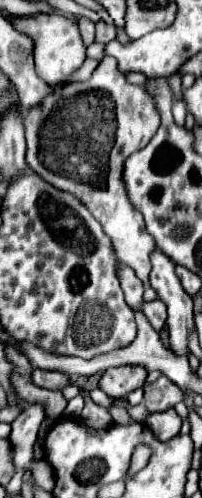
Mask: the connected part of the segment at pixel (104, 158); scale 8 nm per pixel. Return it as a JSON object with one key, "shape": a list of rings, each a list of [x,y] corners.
{"shape":[[[104,57],[88,81],[70,83],[62,87],[54,95],[48,95],[44,103],[40,103],[24,115],[28,167],[34,169],[50,185],[78,195],[88,205],[92,215],[102,223],[106,235],[112,239],[114,249],[118,253],[118,261],[130,265],[144,283],[148,283],[150,279],[150,253],[154,253],[156,243],[152,241],[150,233],[144,231],[142,215],[134,211],[126,197],[126,189],[122,183],[122,165],[128,155],[132,155],[138,149],[144,149],[150,143],[150,137],[154,137],[158,125],[160,117],[154,107],[154,99],[144,87],[126,81],[126,75],[118,71],[114,57]]]}

